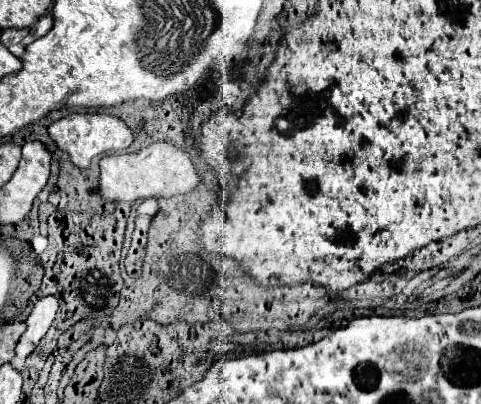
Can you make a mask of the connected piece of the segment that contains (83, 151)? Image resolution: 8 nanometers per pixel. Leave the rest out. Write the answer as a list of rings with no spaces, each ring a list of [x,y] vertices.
[[[71,113],[59,121],[53,121],[49,125],[49,137],[55,141],[55,145],[65,151],[69,155],[69,161],[79,167],[79,169],[87,169],[91,159],[107,153],[107,151],[123,151],[131,145],[133,135],[131,129],[117,117],[111,115],[87,115],[87,113]]]

